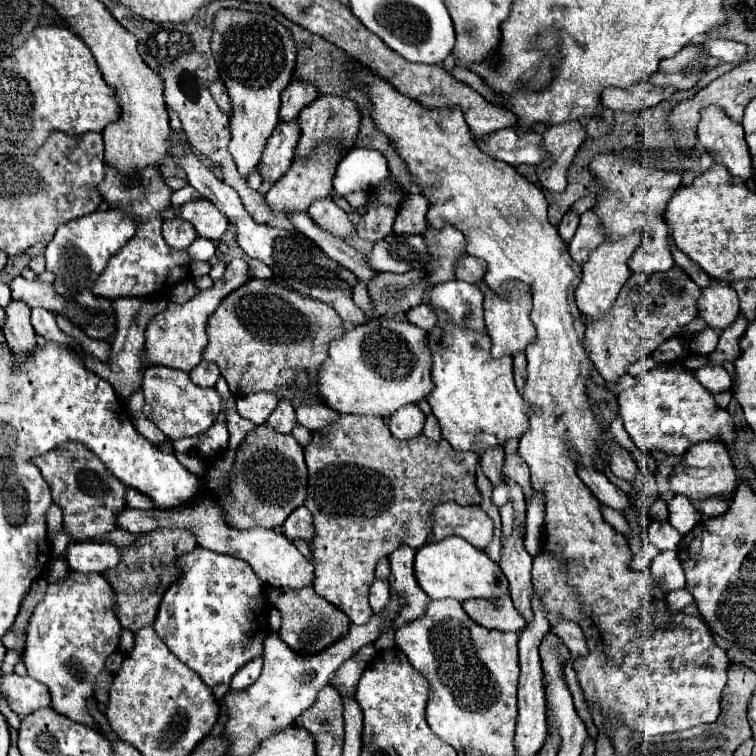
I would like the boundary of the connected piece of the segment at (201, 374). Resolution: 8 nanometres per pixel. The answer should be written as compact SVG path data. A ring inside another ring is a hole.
M202 360L202 362L190 372L190 378L192 378L192 382L198 384L198 386L212 388L212 386L216 386L216 380L220 378L220 372L218 372L218 366L216 366L214 362Z

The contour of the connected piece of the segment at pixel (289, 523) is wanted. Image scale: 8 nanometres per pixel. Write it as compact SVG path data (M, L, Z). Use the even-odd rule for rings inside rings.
M306 506L296 508L284 522L284 536L294 540L294 538L302 538L308 544L314 538L314 526L312 526L312 514Z

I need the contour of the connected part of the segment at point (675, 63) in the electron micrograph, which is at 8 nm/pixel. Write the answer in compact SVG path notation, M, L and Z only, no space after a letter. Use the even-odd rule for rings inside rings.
M692 42L690 46L684 46L674 58L662 60L650 82L654 86L674 86L678 90L694 88L704 72L720 64L720 60L702 54L698 46L702 46L702 42Z

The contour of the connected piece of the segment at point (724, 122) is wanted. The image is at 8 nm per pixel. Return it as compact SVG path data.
M708 106L702 112L702 120L698 124L698 148L714 162L724 164L732 176L738 176L744 182L754 176L742 126L730 120L716 106Z

